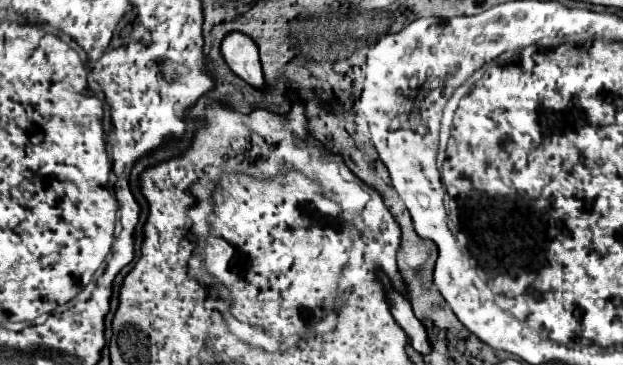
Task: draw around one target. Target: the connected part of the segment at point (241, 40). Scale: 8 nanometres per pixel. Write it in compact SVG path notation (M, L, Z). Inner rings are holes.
M229 32L221 42L221 56L225 58L227 66L247 84L255 88L265 86L259 52L255 42L249 36L241 32Z

